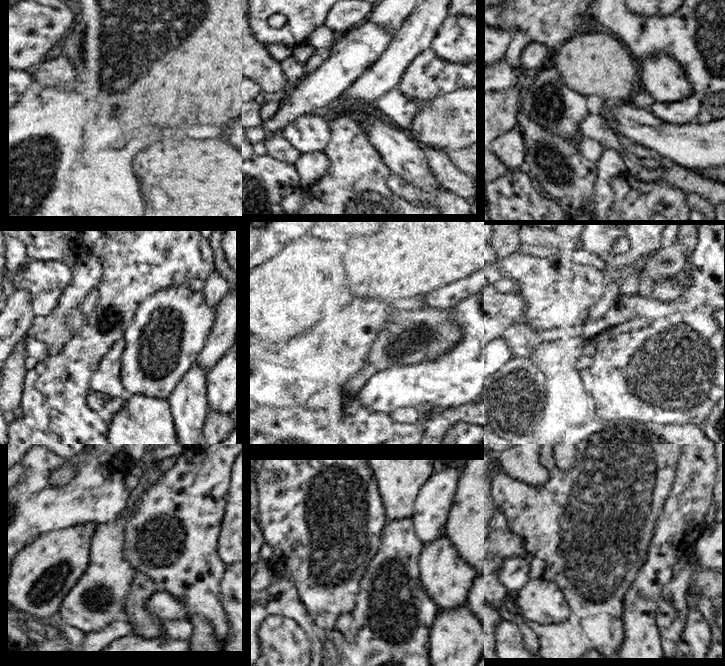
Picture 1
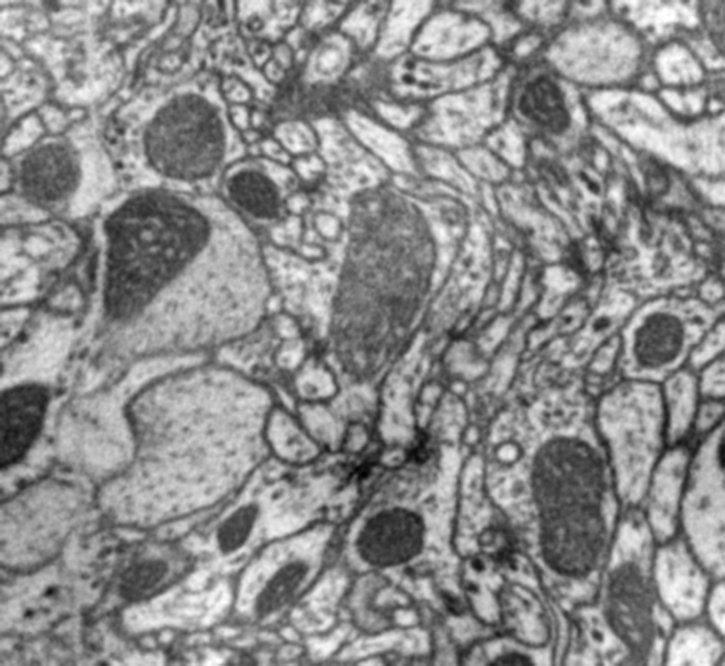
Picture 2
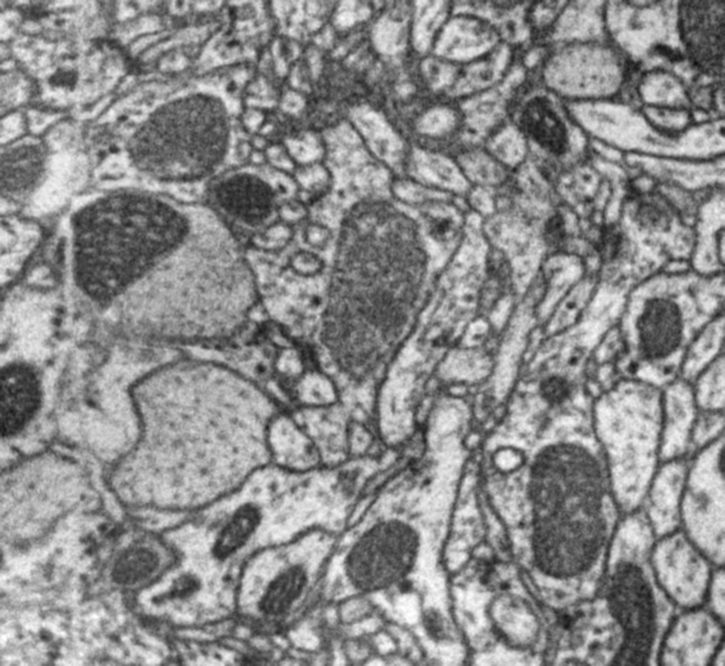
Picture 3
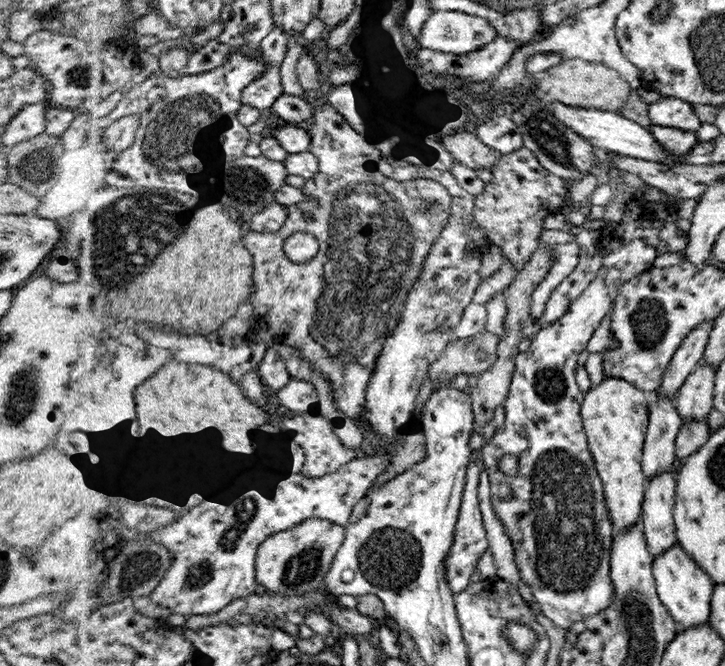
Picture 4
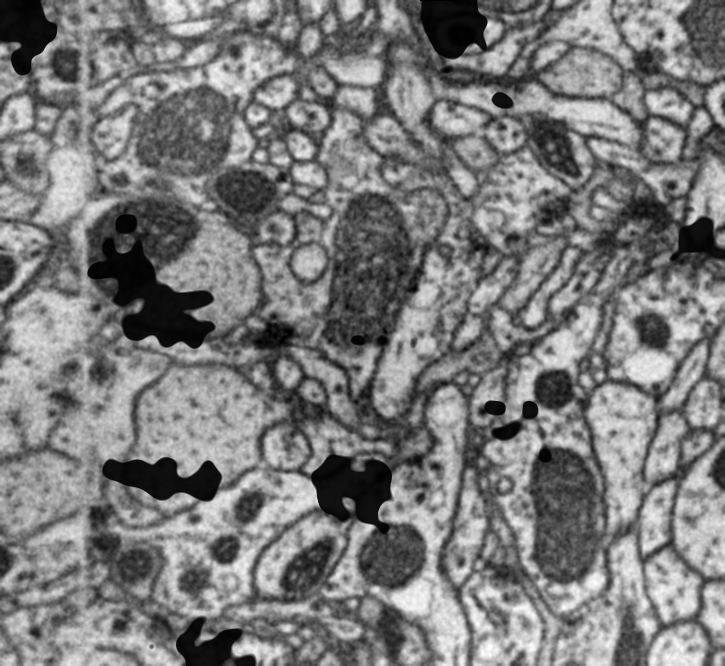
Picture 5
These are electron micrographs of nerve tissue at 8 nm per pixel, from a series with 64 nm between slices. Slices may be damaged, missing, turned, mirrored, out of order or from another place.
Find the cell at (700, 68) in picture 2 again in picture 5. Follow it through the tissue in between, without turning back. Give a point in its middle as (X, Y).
(668, 103)

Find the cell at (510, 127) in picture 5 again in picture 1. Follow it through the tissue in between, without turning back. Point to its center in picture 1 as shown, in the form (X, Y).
(510, 148)

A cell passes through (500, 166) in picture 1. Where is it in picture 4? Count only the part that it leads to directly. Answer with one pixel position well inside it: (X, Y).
(464, 146)

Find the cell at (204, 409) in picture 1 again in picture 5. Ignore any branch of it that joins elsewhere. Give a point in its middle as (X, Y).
(664, 461)

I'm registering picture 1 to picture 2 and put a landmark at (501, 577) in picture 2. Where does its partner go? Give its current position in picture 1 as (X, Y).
(264, 612)

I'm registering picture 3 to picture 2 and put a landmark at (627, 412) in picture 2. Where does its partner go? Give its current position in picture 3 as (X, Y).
(628, 418)

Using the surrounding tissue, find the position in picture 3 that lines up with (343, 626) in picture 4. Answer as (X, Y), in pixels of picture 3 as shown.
(328, 637)

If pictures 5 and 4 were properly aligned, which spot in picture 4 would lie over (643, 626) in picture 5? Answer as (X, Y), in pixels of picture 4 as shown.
(654, 636)

